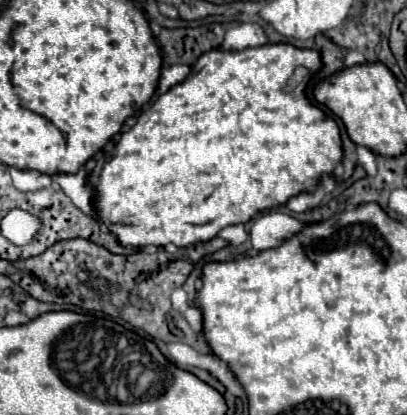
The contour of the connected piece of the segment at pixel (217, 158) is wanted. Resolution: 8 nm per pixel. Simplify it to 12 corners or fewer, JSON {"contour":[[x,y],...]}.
{"contour":[[318,49],[206,51],[96,157],[126,247],[188,247],[314,193]]}

